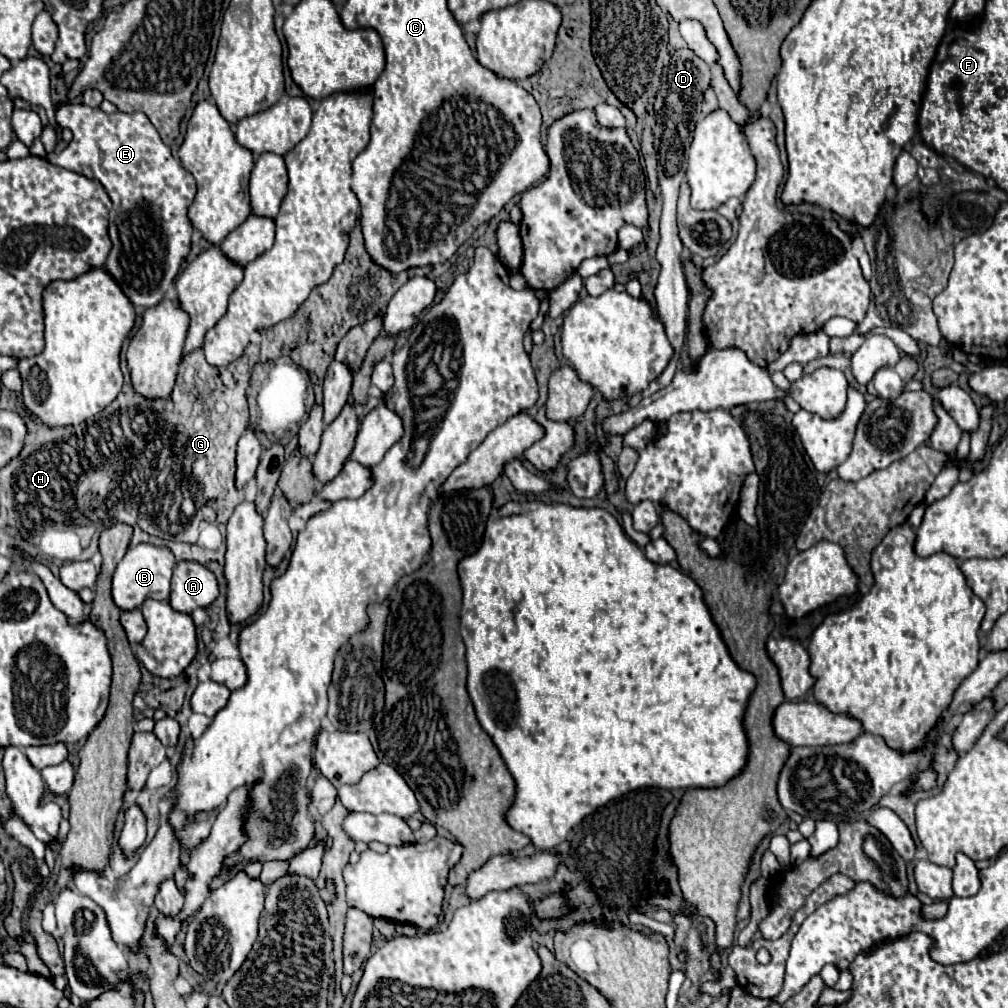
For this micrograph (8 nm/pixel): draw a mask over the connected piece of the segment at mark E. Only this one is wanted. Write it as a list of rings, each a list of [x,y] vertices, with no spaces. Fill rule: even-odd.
[[[61,104],[57,110],[57,122],[61,128],[69,128],[73,132],[73,140],[61,154],[51,152],[46,159],[55,166],[99,180],[113,202],[109,216],[109,236],[113,248],[105,262],[105,270],[109,272],[109,276],[113,276],[113,280],[119,284],[133,306],[157,306],[169,292],[169,286],[175,282],[181,260],[185,260],[191,250],[193,224],[187,216],[187,210],[197,194],[193,174],[187,172],[171,154],[171,148],[161,140],[155,126],[143,112],[105,114],[101,108],[89,108],[83,104]]]

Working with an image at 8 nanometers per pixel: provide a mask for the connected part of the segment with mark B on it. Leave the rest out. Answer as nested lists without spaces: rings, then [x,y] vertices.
[[[145,542],[137,544],[137,546],[129,546],[113,574],[115,604],[121,610],[133,610],[133,608],[139,608],[147,598],[167,600],[173,566],[175,566],[175,556],[167,546],[155,546],[155,544],[145,544]]]

